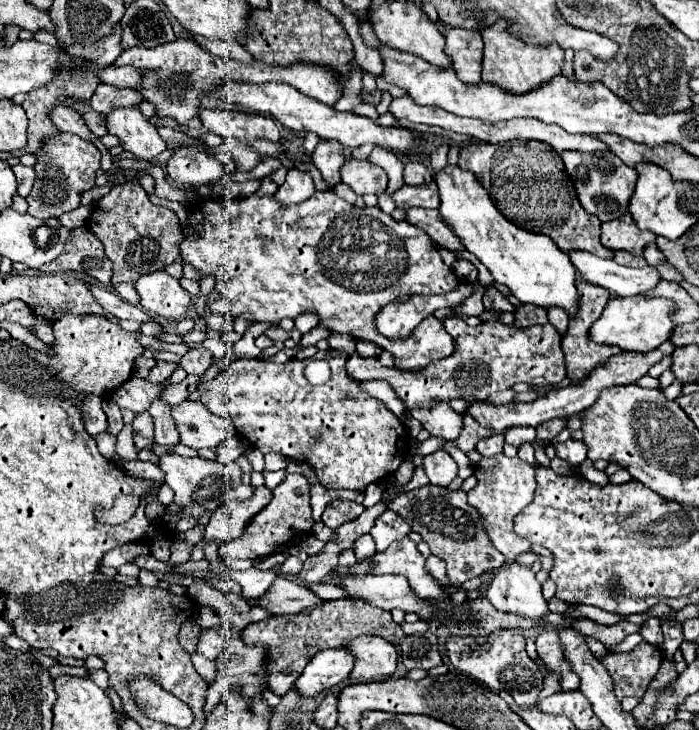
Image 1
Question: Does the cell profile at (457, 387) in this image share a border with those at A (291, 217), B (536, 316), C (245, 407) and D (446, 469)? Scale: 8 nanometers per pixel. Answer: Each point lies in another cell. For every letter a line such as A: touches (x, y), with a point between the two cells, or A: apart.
A: touches (426, 364)
B: touches (529, 326)
C: touches (347, 372)
D: apart

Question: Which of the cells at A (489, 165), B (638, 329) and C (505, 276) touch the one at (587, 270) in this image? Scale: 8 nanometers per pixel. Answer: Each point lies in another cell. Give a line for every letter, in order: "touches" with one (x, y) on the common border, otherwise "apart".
A: touches (591, 253)
B: touches (627, 295)
C: touches (573, 265)

